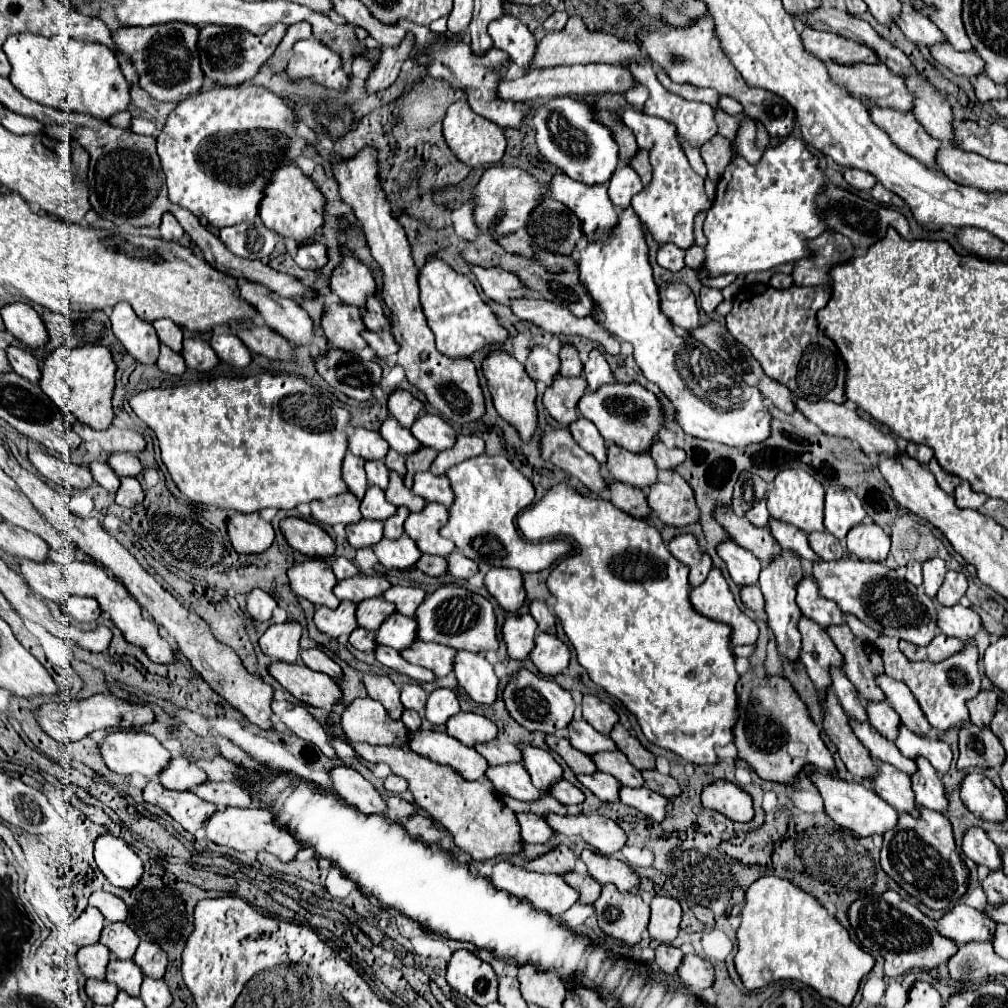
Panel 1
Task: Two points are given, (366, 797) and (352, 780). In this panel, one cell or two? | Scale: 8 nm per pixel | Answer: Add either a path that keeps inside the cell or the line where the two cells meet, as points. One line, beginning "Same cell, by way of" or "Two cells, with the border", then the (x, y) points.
Same cell, by way of (354, 793)

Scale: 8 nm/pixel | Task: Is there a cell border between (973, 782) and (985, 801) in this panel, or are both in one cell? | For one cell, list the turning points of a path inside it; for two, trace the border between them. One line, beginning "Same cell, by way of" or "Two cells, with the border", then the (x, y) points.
Same cell, by way of (973, 795)

